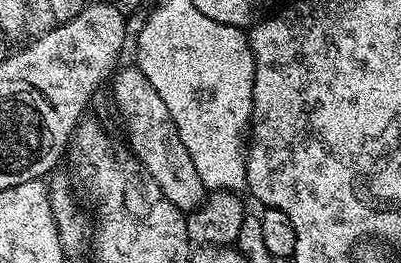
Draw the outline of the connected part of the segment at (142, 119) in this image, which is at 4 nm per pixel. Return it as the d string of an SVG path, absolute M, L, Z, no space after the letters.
M129 63L126 69L118 68L112 74L113 101L117 104L117 113L125 124L125 135L129 139L128 152L137 158L142 169L159 187L159 191L182 213L188 215L205 204L207 190L203 179L199 179L199 171L195 171L195 163L191 163L191 155L187 155L187 147L183 147L183 139L179 139L179 131L171 119L171 111L151 83L147 83L147 75Z

